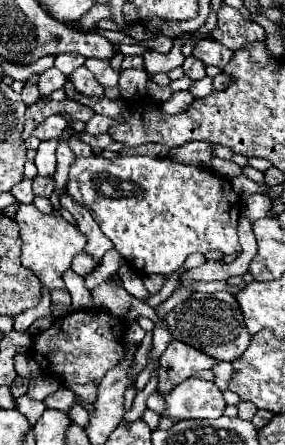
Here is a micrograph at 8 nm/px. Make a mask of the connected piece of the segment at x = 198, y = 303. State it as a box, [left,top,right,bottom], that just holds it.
[166,293,250,361]

